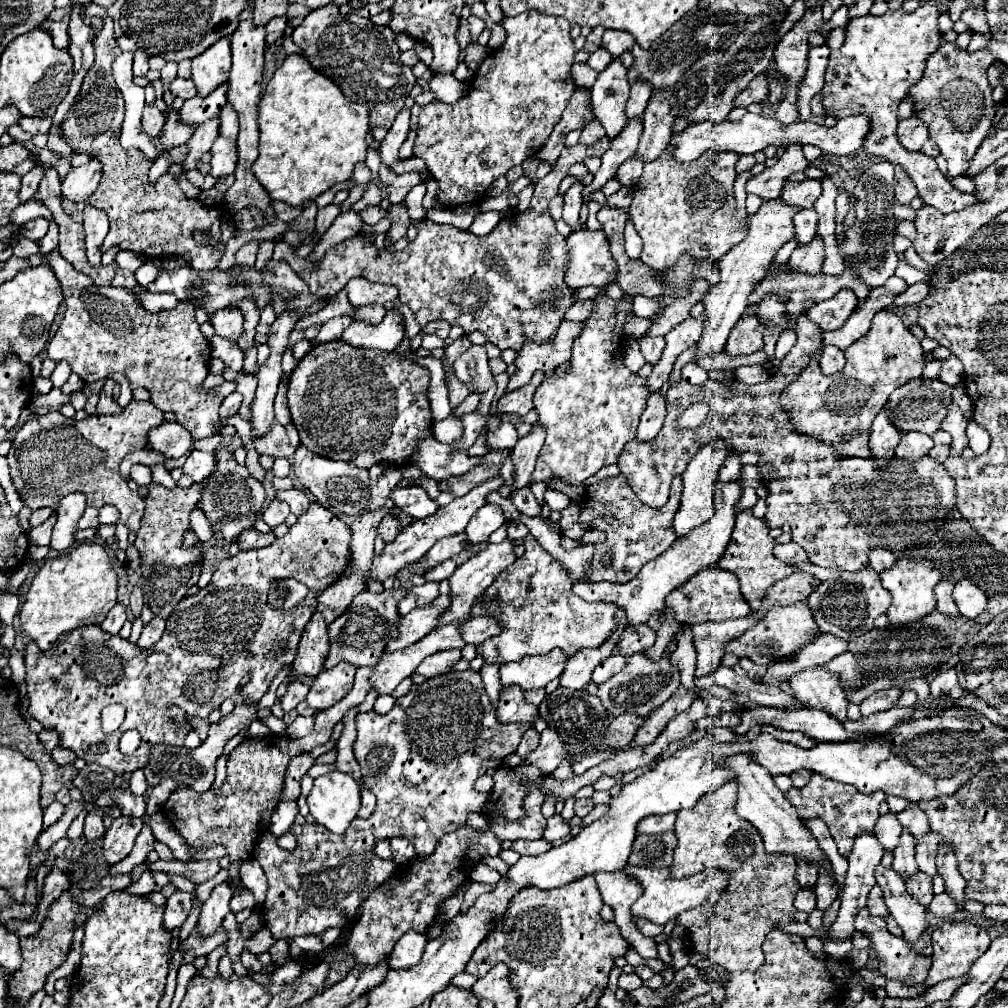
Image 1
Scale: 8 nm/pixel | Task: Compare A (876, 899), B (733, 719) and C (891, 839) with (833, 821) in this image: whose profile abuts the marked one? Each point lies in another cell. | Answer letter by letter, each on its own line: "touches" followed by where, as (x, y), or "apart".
A: apart
B: apart
C: touches (875, 823)

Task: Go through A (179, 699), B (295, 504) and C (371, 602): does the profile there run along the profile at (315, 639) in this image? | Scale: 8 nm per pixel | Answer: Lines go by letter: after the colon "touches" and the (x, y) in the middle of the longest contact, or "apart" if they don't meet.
A: touches (301, 636)
B: apart
C: touches (328, 647)

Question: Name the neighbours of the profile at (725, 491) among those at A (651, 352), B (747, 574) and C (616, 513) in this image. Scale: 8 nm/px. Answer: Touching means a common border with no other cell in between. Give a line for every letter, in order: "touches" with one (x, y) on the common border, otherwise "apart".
A: apart
B: touches (730, 537)
C: touches (639, 570)

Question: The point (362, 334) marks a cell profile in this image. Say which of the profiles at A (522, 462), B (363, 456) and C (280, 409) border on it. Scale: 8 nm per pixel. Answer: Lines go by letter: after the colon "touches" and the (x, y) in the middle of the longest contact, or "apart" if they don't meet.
A: apart
B: touches (364, 347)
C: apart

